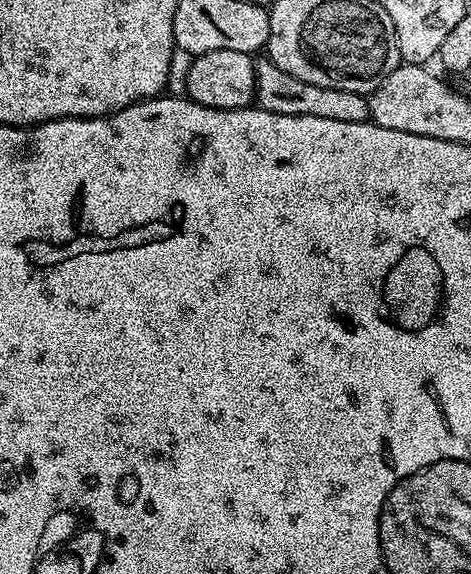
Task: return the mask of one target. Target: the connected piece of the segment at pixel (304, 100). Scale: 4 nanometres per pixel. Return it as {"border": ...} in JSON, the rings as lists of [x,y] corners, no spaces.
{"border":[[[268,56],[258,57],[255,62],[255,102],[260,109],[283,116],[319,116],[319,120],[343,120],[343,124],[370,121],[369,98],[366,95],[343,92],[340,88],[319,88],[319,84],[295,80],[291,72],[283,72],[283,68],[279,68]]]}

